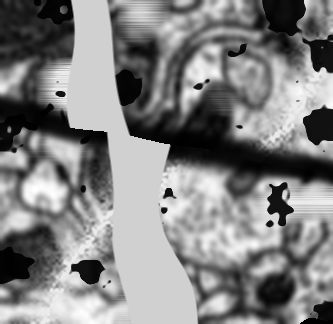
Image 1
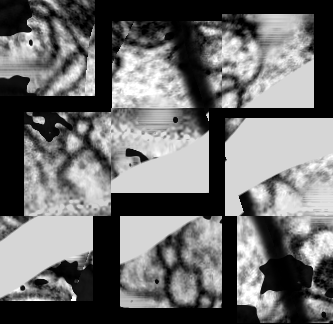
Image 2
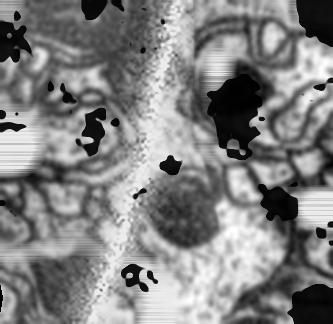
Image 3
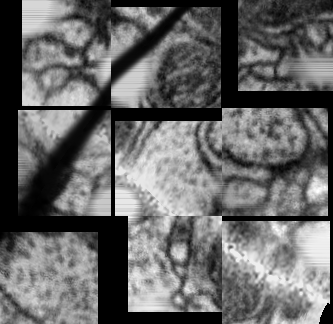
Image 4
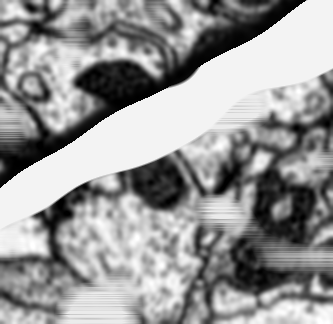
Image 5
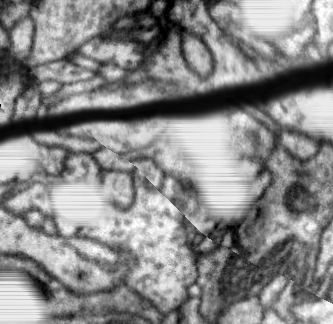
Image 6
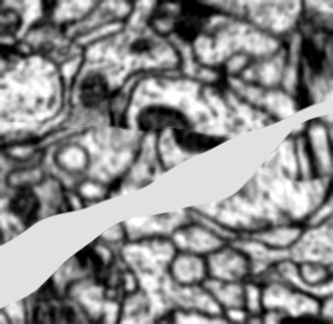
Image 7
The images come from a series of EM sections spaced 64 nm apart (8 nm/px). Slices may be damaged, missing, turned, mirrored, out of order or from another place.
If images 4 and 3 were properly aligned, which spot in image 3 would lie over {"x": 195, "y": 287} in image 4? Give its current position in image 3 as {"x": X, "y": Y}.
{"x": 123, "y": 294}

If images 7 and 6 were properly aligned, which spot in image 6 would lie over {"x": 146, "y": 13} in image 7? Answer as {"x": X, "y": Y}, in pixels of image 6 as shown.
{"x": 193, "y": 14}

